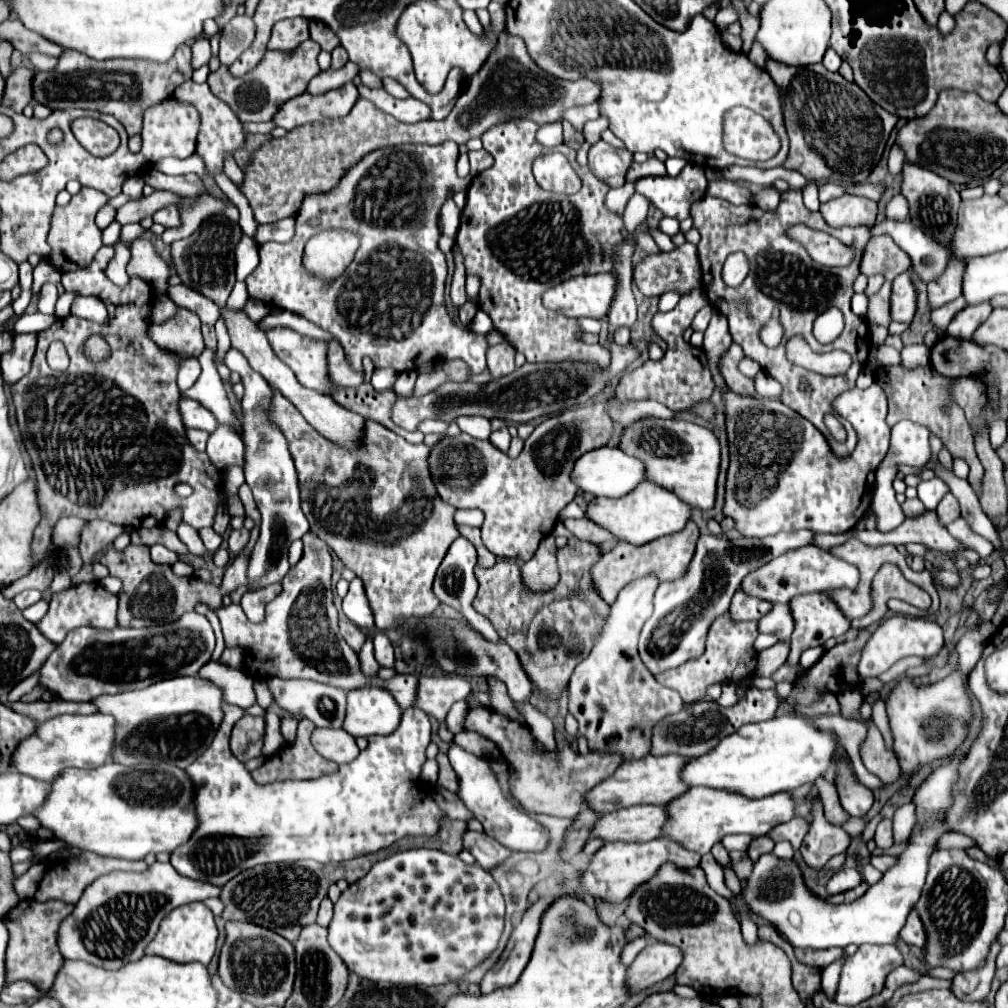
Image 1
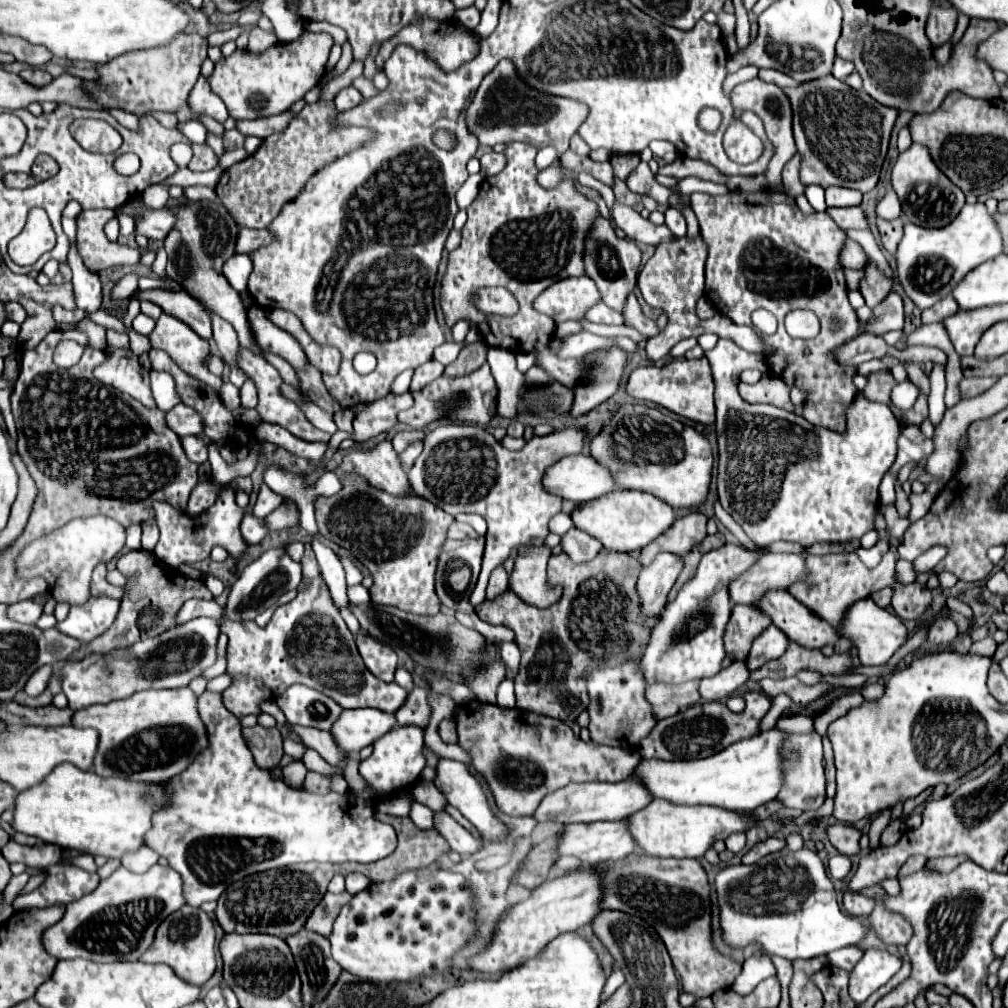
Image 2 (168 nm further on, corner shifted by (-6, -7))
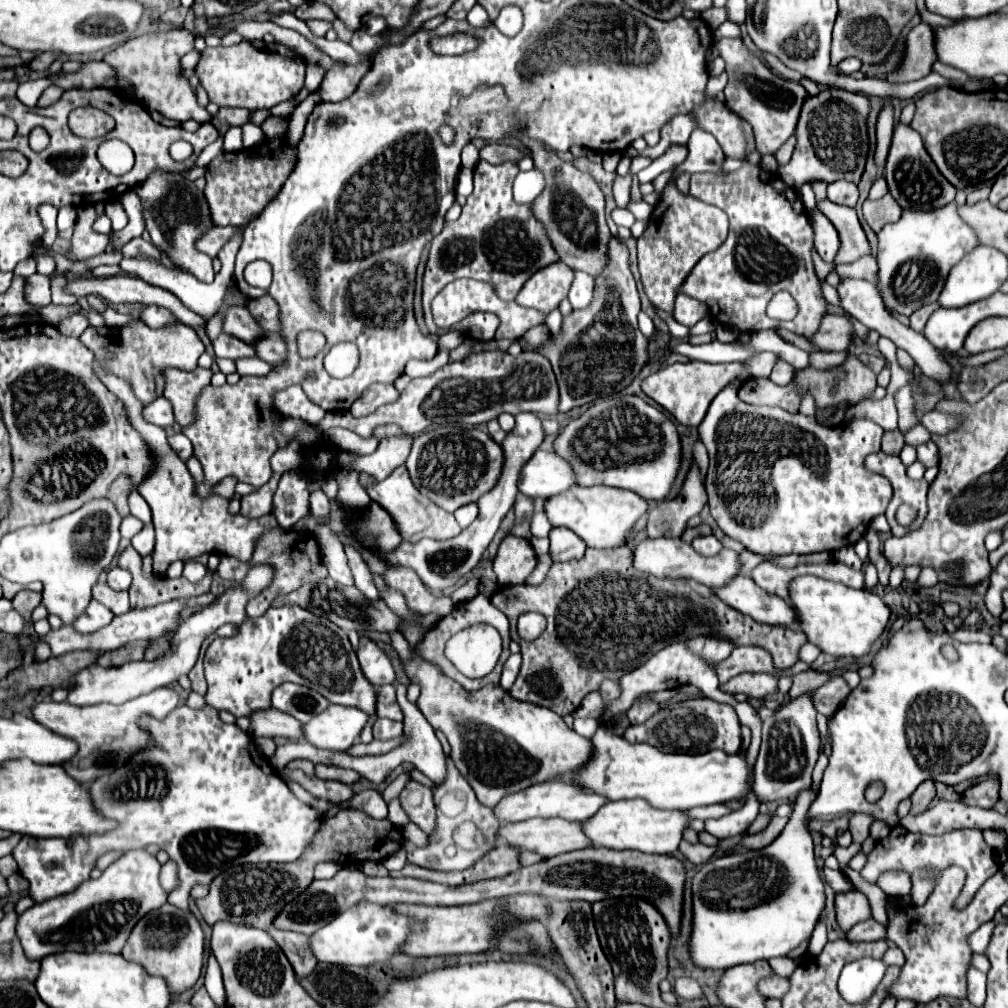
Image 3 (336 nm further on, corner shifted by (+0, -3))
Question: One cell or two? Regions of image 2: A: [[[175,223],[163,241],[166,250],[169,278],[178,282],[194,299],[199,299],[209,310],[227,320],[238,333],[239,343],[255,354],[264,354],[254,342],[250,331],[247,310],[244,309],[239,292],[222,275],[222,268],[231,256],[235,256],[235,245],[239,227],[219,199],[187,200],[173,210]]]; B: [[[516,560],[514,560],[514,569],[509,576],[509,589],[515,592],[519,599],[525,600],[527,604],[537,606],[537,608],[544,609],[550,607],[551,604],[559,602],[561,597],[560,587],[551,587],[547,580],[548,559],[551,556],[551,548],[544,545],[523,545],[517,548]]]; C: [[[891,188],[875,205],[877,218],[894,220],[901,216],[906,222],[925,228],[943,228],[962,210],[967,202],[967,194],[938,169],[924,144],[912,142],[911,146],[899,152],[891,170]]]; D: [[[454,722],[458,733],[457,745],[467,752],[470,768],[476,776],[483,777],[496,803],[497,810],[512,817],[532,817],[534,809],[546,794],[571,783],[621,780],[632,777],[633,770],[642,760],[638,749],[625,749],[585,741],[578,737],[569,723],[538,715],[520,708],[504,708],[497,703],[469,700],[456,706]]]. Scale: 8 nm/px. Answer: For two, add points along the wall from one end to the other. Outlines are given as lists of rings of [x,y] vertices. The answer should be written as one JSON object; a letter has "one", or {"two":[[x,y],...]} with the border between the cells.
{"A":"one","B":"one","C":{"two":[[893,188],[899,199],[900,213],[902,215]]},"D":"one"}

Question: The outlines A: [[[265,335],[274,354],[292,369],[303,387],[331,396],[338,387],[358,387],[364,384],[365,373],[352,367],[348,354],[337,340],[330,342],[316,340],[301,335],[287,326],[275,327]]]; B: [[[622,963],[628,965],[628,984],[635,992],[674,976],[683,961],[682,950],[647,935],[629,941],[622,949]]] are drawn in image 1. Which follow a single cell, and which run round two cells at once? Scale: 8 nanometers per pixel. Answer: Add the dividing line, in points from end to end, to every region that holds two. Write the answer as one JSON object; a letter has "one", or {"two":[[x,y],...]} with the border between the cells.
{"A":{"two":[[327,342],[326,358],[328,373],[332,381],[338,386]]},"B":{"two":[[649,938],[643,949],[629,966]]}}

